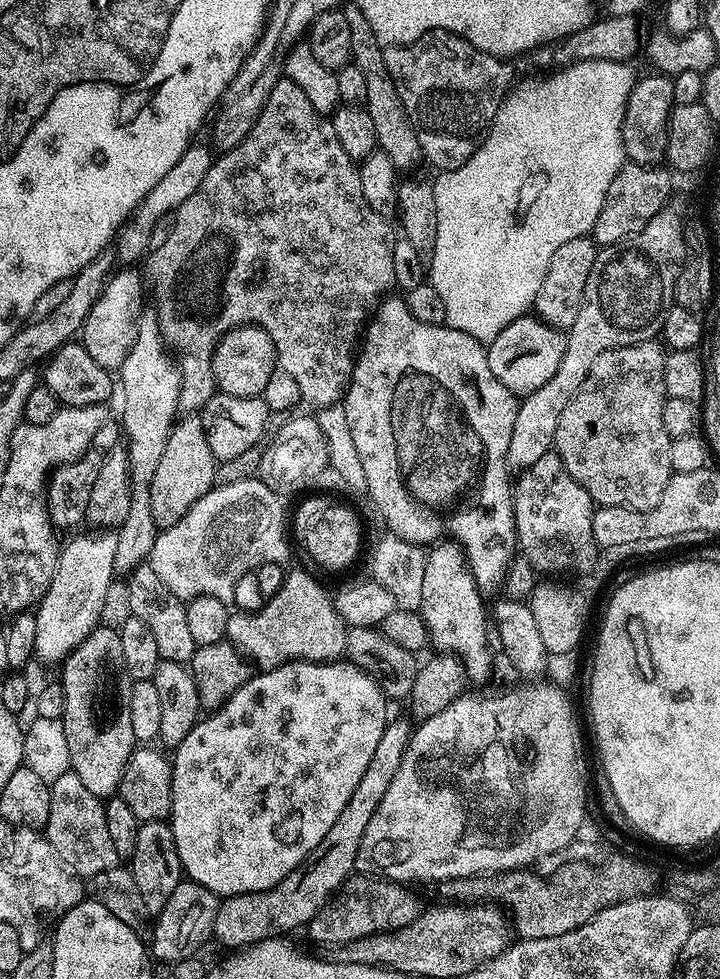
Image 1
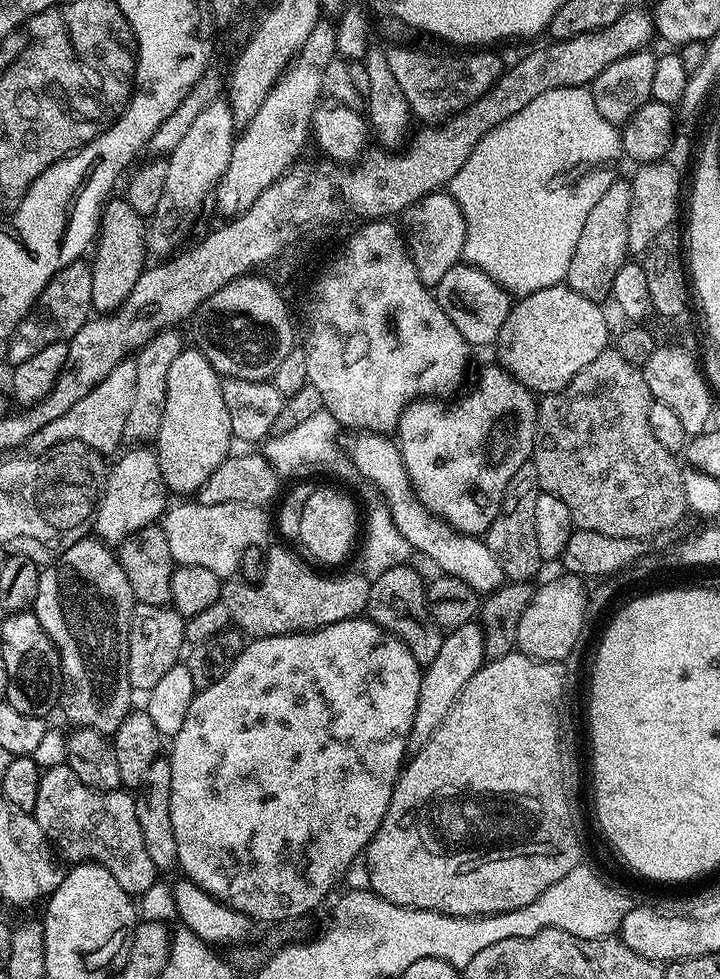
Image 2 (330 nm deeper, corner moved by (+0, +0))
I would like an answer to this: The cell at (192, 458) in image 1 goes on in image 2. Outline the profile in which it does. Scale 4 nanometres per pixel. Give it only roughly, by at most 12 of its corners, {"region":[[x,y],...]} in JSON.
{"region":[[195,346],[166,373],[154,451],[199,493],[234,444],[222,377]]}

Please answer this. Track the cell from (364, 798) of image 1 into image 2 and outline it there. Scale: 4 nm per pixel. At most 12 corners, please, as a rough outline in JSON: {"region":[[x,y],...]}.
{"region":[[451,629],[420,678],[409,753],[430,742],[485,664],[485,631]]}

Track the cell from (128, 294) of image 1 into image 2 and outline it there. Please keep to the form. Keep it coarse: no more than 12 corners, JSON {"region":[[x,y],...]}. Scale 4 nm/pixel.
{"region":[[127,199],[100,213],[92,306],[123,306],[149,255],[145,217]]}

